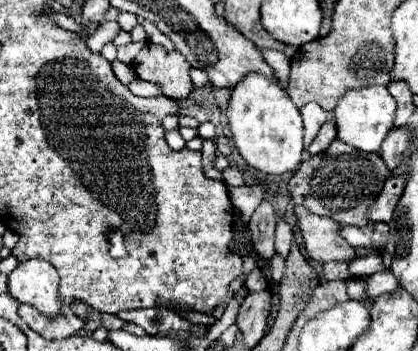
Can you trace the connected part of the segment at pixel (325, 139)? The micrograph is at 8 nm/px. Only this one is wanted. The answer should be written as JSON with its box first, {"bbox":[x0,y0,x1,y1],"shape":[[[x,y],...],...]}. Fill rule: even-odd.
{"bbox":[307,120,337,154],"shape":[[[327,120],[327,122],[321,126],[319,134],[315,136],[315,140],[307,146],[307,152],[309,152],[309,154],[325,152],[327,146],[335,140],[335,136],[337,136],[337,132],[335,132],[335,122],[333,122],[333,120]]]}

